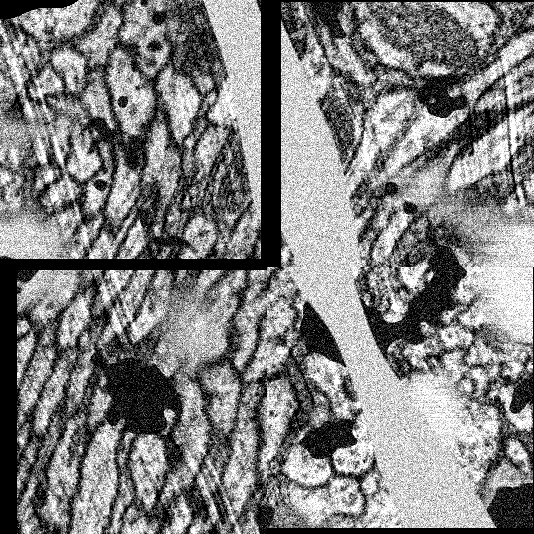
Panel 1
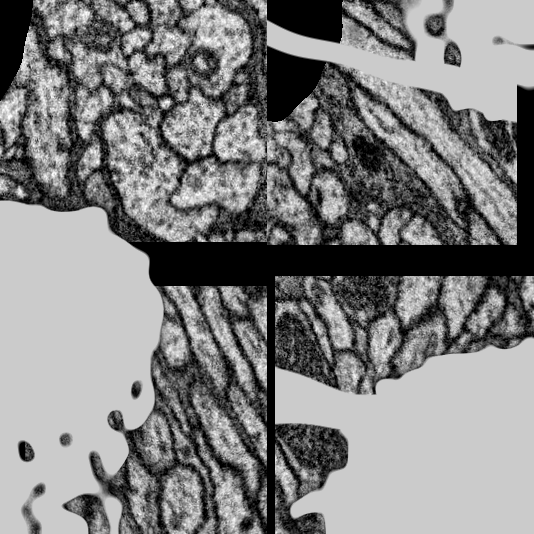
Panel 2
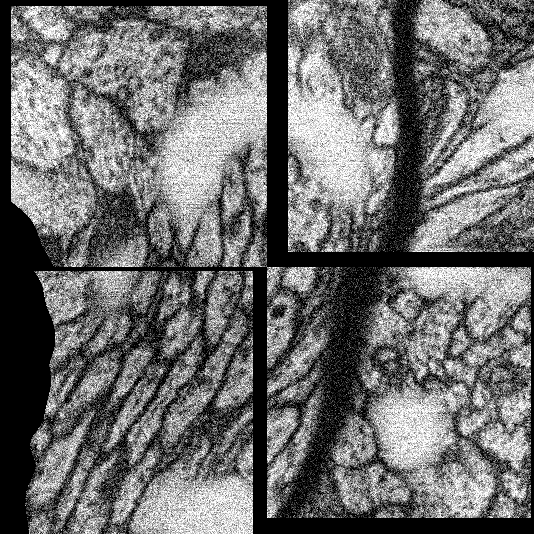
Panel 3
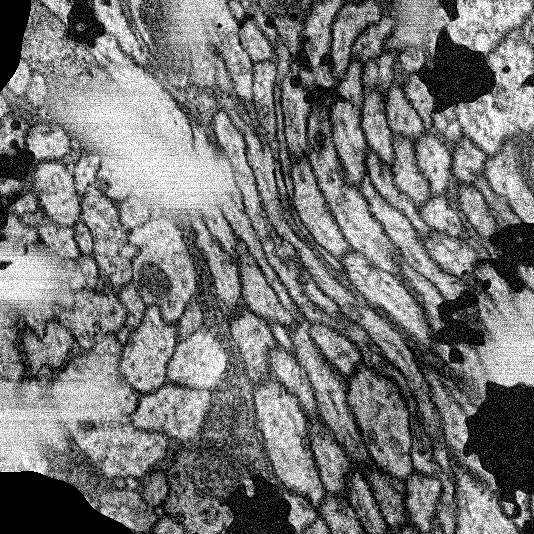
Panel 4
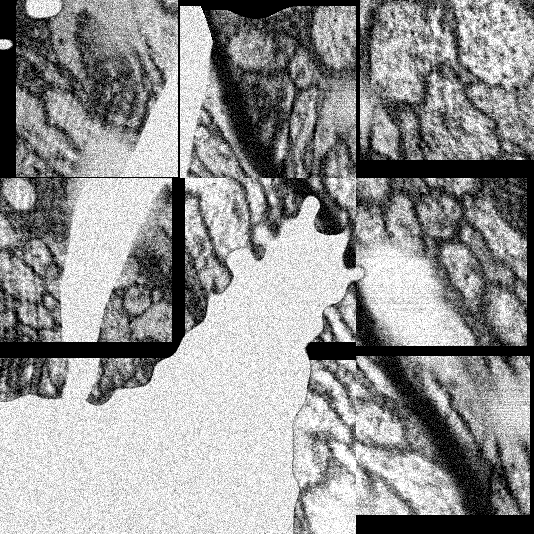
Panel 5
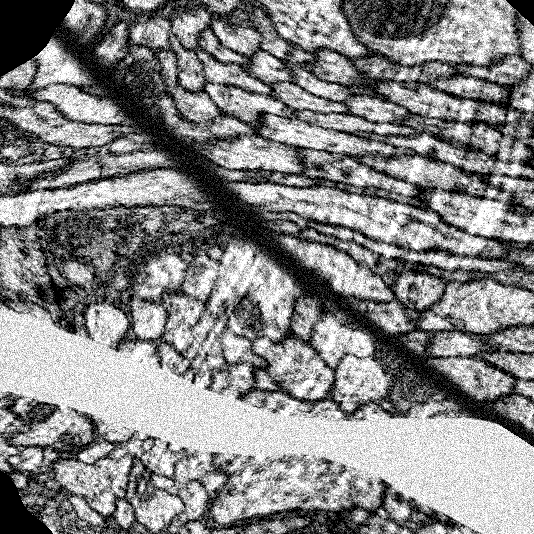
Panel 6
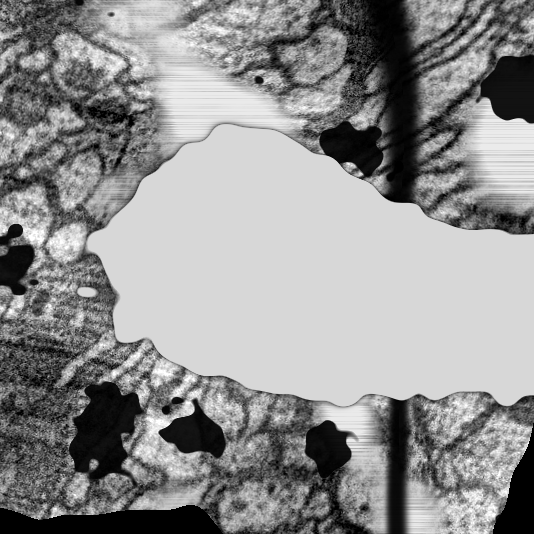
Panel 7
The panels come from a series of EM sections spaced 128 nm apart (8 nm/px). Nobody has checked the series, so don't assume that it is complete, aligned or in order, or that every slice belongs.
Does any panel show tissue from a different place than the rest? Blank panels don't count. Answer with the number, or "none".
none

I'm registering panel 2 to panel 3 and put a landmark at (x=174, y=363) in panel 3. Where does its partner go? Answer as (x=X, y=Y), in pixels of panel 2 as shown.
(x=250, y=353)

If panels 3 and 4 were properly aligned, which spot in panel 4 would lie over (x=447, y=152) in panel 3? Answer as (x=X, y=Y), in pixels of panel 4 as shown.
(x=148, y=69)

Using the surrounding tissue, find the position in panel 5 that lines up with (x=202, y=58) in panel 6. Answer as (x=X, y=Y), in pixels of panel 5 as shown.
(x=342, y=171)

